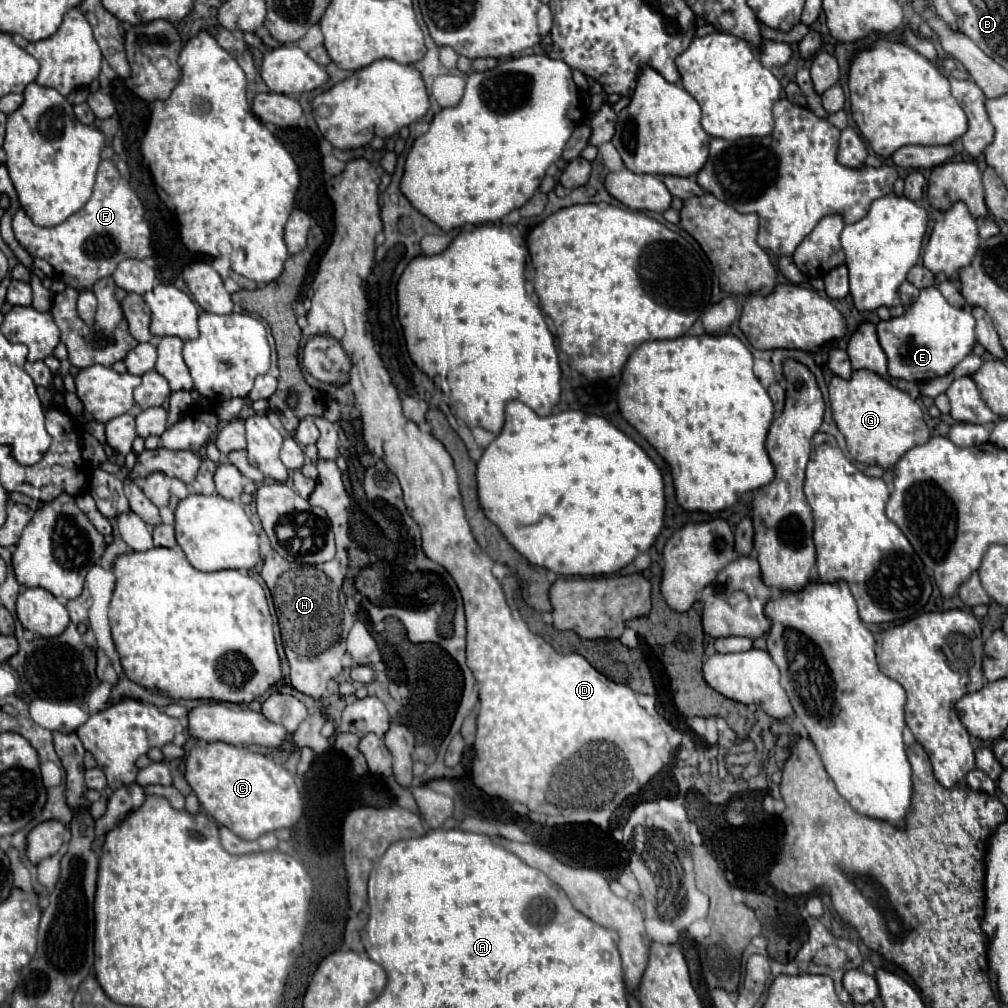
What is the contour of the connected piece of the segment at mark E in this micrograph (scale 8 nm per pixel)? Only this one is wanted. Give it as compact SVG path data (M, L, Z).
M923 288L919 298L901 314L889 320L881 320L877 324L877 336L883 352L887 354L887 374L895 380L907 382L925 382L939 376L947 376L975 346L975 318L969 310L959 310L947 304L941 292L933 288Z

